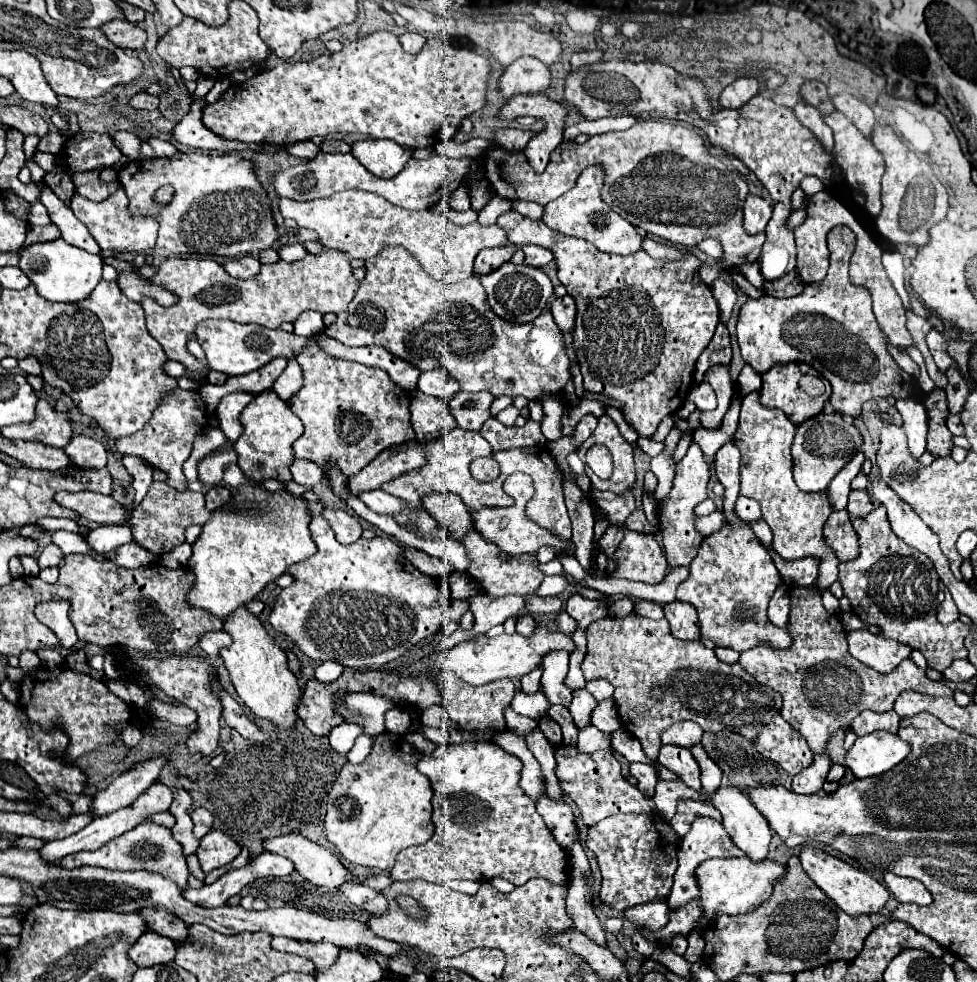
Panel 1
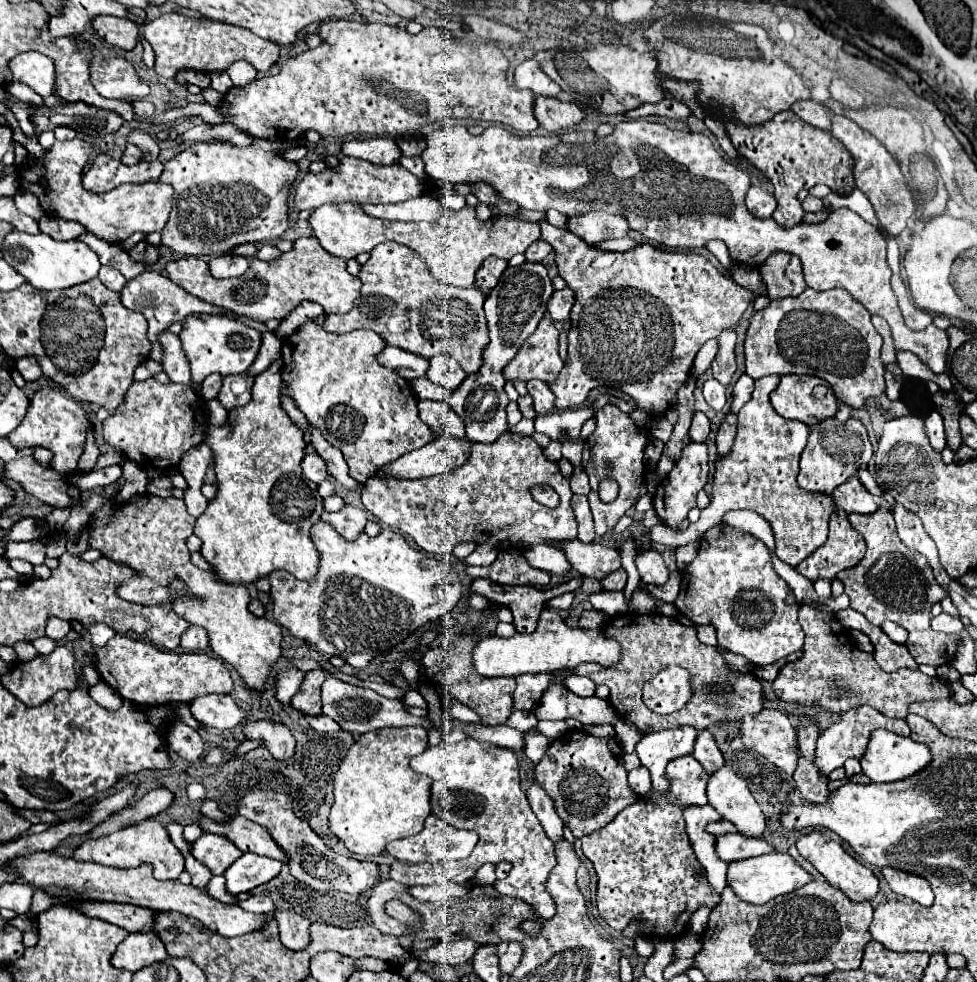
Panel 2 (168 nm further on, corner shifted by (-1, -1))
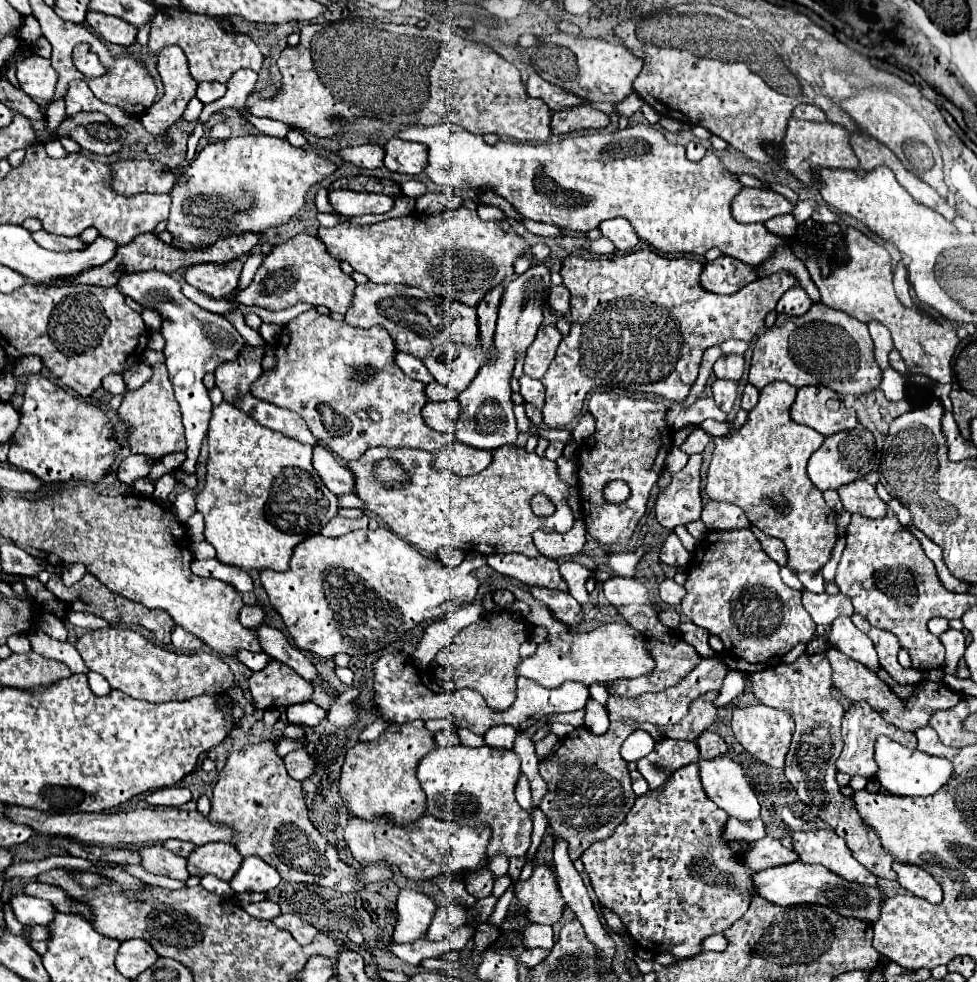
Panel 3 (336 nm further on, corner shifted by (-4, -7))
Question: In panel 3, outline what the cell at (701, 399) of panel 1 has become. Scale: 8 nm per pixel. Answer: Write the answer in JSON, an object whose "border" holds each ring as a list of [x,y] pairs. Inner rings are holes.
{"border":[[[716,380],[712,384],[712,392],[714,392],[716,406],[728,414],[734,406],[734,400],[738,394],[738,382],[736,380]]]}

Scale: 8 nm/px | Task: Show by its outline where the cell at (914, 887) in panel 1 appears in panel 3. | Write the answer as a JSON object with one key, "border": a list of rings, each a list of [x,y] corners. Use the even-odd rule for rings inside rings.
{"border":[[[894,862],[894,870],[898,874],[898,884],[906,888],[910,894],[926,898],[932,904],[940,904],[942,888],[926,870],[914,864],[898,864],[898,862]]]}

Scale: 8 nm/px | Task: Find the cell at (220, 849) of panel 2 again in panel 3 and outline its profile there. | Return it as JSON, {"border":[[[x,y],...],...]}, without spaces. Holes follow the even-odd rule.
{"border":[[[210,842],[204,846],[198,846],[190,856],[188,856],[188,872],[190,876],[206,876],[214,874],[220,880],[230,882],[234,874],[238,872],[242,864],[242,856],[236,850],[234,844],[230,842]]]}

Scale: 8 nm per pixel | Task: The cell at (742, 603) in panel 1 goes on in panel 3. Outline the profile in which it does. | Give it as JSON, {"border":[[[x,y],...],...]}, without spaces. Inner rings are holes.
{"border":[[[750,528],[708,532],[690,558],[684,586],[688,594],[680,606],[682,614],[688,616],[688,620],[696,626],[706,628],[710,634],[718,636],[724,642],[724,652],[732,658],[742,658],[752,664],[766,662],[772,656],[784,656],[800,642],[810,642],[816,632],[814,620],[802,606],[802,594],[782,582],[780,566],[768,558],[760,546],[760,540],[752,534]]]}

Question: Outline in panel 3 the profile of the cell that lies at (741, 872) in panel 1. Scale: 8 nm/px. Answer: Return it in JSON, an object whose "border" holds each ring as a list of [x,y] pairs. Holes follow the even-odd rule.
{"border":[[[792,862],[776,868],[762,870],[754,874],[754,886],[762,898],[768,902],[780,904],[780,906],[796,906],[796,904],[820,904],[820,906],[830,906],[836,910],[840,916],[848,918],[858,918],[858,920],[868,920],[874,924],[880,916],[880,908],[884,904],[882,892],[878,886],[862,886],[856,882],[848,882],[842,876],[834,876],[828,868],[820,864],[802,864],[802,862]]]}

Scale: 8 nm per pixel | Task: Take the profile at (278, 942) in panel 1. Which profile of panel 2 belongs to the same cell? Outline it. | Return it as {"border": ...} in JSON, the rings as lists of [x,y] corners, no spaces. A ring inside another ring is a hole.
{"border":[[[275,910],[275,920],[279,924],[279,934],[281,942],[289,950],[305,950],[309,946],[309,926],[311,922],[295,912],[285,912],[285,910]]]}

